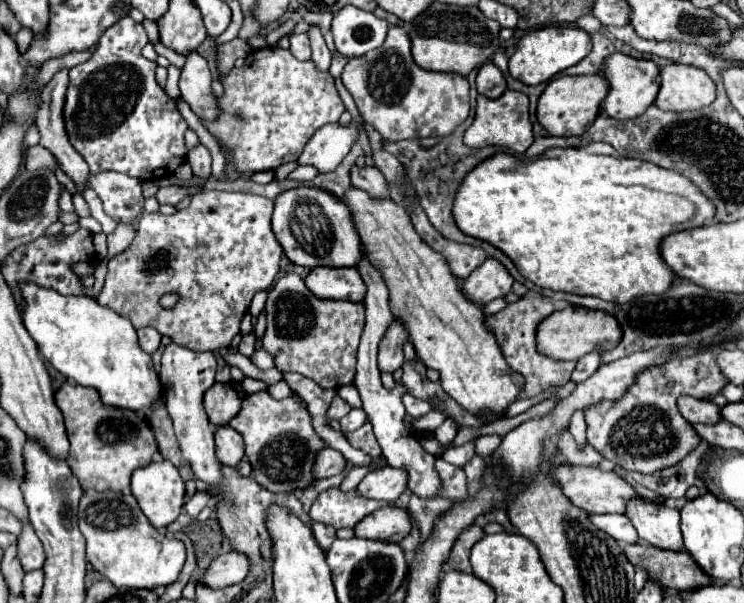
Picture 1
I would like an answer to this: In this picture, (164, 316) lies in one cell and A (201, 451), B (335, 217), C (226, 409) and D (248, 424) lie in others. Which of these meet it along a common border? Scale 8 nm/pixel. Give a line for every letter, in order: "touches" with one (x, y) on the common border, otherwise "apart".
A: touches (192, 348)
B: touches (272, 229)
C: apart
D: apart

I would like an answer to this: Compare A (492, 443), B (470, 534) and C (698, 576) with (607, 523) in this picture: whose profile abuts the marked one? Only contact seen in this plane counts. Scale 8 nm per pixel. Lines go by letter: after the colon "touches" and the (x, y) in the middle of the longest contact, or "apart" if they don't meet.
A: apart
B: apart
C: touches (630, 543)

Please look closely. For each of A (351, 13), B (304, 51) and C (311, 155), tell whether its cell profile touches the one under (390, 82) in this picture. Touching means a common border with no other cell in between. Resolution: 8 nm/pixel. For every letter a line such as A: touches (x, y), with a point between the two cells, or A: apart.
A: touches (372, 49)
B: apart
C: touches (352, 98)

